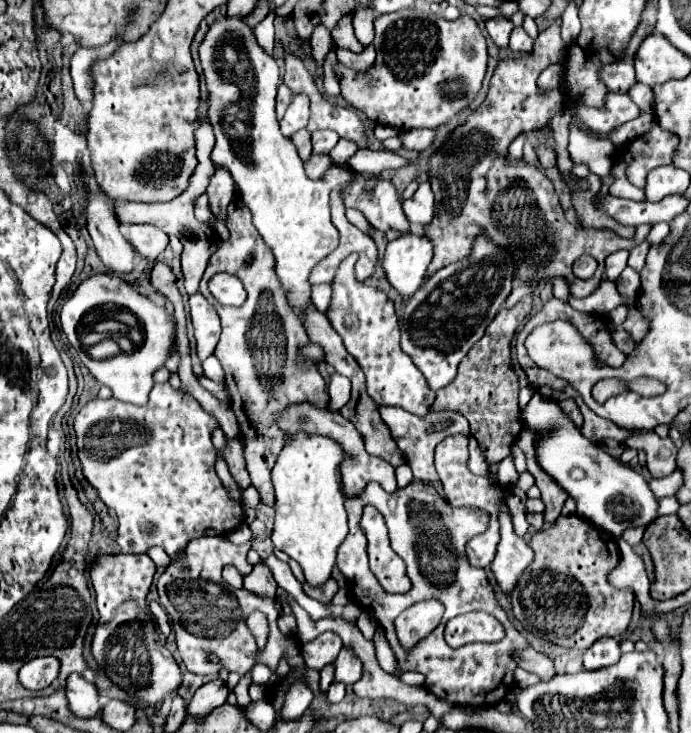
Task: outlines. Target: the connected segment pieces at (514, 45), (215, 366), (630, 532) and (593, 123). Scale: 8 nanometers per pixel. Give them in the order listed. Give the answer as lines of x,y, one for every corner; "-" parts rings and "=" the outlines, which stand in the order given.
514,27
510,35
510,49
518,53
530,53
532,51
532,39
522,27
=
210,355
202,363
202,367
204,367
204,375
208,379
212,379
212,381
224,381
224,371
222,371
222,367
220,367
220,363
218,363
218,359
214,355
=
630,527
625,530
625,534
623,532
622,538
631,546
635,546
642,542
642,537
644,534
646,527
=
608,93
602,109
572,105
572,113
578,115
594,133
598,133
600,137
608,137
616,127
638,117
640,109
626,93

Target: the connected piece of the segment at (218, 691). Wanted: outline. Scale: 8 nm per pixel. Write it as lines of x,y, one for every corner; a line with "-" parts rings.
220,679
202,685
194,693
192,701
188,703
188,715
192,715
192,717
206,717
208,713
212,713
212,709
216,709
222,703
226,703
226,695
228,695
226,683
222,683

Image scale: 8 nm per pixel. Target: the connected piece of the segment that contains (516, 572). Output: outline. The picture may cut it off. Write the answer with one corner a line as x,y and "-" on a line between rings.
500,509
500,533
502,533
502,541
498,545
496,559
492,561
490,567
500,589
506,595
510,595
512,589
516,587
518,577
522,577
524,569
528,569
528,565
532,563
534,553
526,545
526,541
514,535
508,509

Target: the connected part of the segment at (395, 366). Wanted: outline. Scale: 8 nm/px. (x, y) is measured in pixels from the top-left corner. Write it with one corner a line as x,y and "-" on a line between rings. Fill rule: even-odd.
356,255
346,257
336,271
336,281
332,281
332,299
326,311
330,325
342,337
348,353
358,361
366,375
368,395
378,405
398,405
414,415
426,415
436,393
428,389
424,375
416,369
412,359
400,349
400,327
394,311
394,303
378,289
356,281
354,275
-
352,263
352,275
350,275

